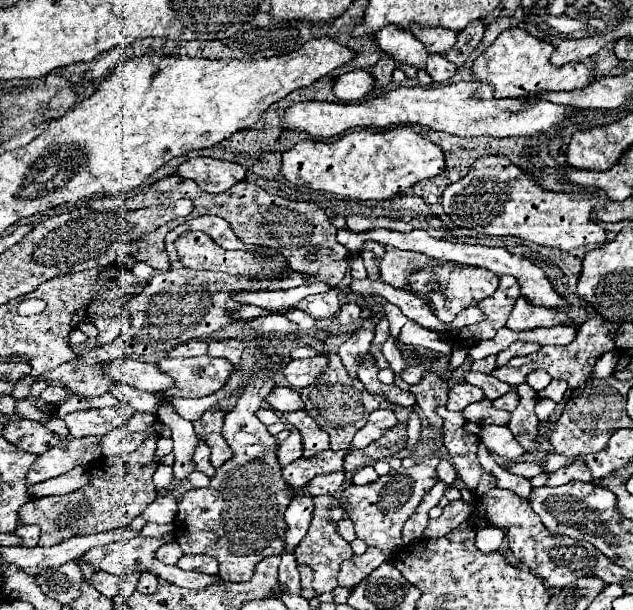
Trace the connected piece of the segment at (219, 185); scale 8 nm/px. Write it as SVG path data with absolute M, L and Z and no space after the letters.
M196 157L196 159L184 161L176 169L176 175L196 181L196 185L202 191L222 193L222 191L230 189L230 185L236 185L238 181L244 179L246 167L242 167L238 163L232 163L232 161Z

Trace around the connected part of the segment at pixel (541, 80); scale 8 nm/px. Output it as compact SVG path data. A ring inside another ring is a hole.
M506 29L484 53L474 59L472 73L478 81L494 87L496 99L524 97L532 91L572 91L582 89L582 85L592 81L590 69L584 63L566 63L562 67L554 67L550 63L552 51L554 47L550 43L532 37L524 29Z

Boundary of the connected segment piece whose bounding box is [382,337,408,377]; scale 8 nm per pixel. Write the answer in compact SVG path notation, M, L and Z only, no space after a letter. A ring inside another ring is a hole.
M390 337L384 345L382 345L382 353L384 353L384 357L388 359L388 363L390 363L390 369L400 377L404 371L402 369L406 369L408 365L406 365L406 361L402 359L402 355L400 355L400 351L396 349L396 345L394 345L394 339Z

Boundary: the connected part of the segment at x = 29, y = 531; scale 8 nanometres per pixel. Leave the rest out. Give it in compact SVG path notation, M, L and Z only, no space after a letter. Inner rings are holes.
M20 525L15 533L22 539L24 547L36 547L40 538L40 528L37 525Z

